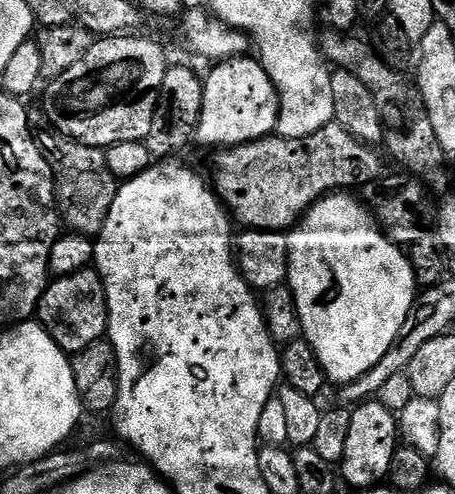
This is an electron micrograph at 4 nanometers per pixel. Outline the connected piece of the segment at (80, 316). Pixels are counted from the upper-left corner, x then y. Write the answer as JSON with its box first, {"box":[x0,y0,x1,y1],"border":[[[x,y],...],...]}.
{"box":[38,268,108,355],"border":[[[95,268],[79,269],[76,273],[65,277],[56,277],[42,295],[38,321],[43,325],[44,330],[52,336],[54,343],[58,343],[58,347],[69,355],[90,347],[90,343],[101,340],[108,331],[108,296],[104,281]]]}

